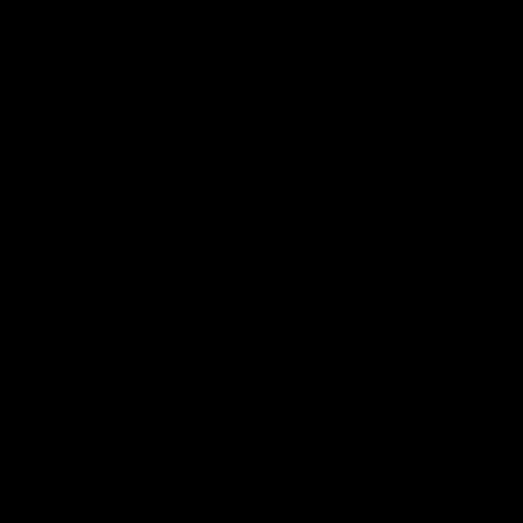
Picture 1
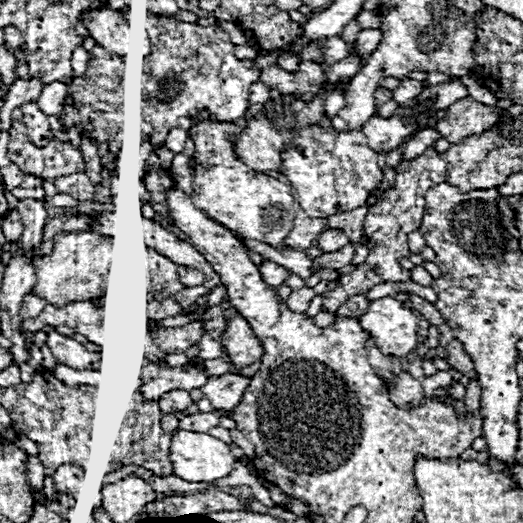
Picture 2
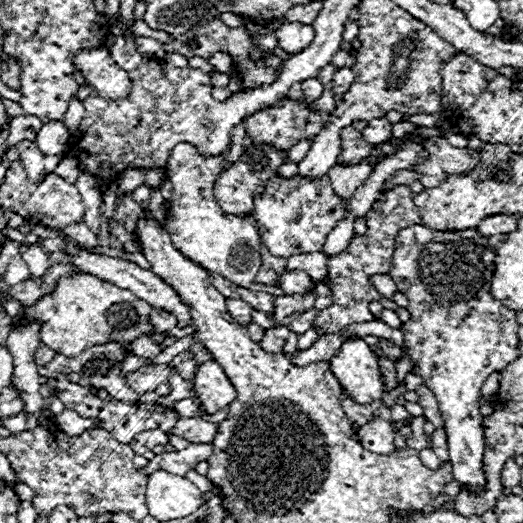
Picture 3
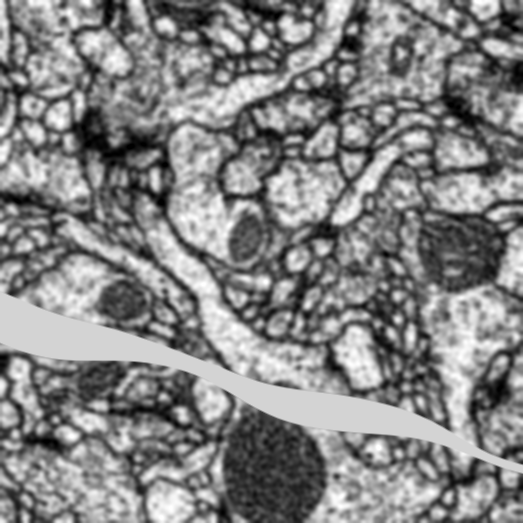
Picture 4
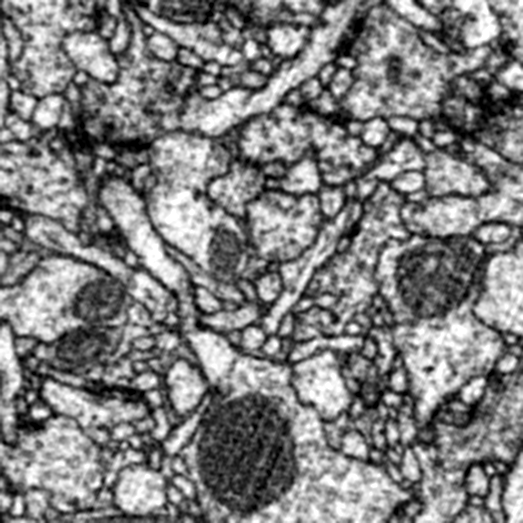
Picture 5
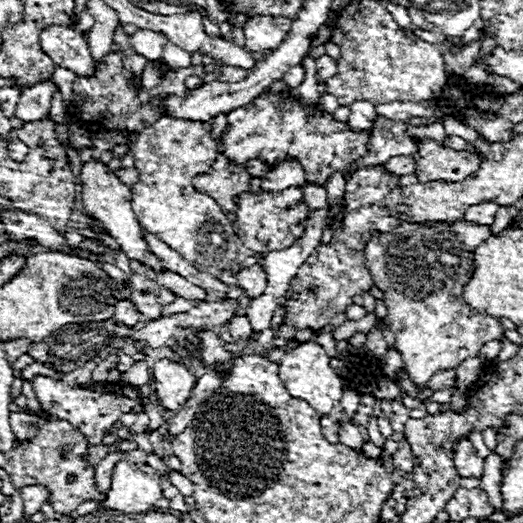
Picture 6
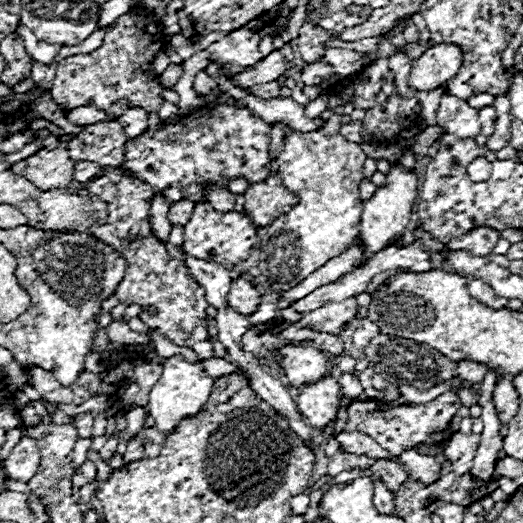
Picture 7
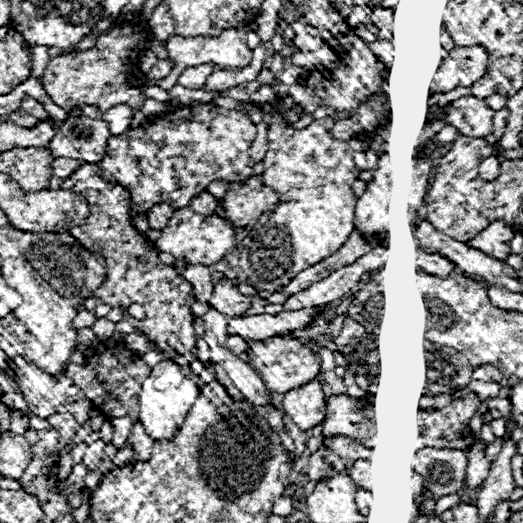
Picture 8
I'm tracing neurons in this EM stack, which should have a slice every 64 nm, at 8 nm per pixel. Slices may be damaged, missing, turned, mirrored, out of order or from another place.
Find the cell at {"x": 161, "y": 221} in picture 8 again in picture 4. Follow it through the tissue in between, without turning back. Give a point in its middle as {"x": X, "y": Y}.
{"x": 352, "y": 162}

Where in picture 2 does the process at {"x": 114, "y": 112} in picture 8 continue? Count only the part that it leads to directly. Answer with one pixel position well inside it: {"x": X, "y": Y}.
{"x": 409, "y": 90}

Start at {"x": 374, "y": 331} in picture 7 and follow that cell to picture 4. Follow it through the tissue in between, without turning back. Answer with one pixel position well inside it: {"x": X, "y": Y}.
{"x": 161, "y": 313}

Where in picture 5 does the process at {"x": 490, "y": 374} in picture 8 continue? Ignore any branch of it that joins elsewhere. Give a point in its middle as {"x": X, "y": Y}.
{"x": 23, "y": 347}

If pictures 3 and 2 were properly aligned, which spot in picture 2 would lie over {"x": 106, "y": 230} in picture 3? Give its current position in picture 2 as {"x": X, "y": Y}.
{"x": 109, "y": 187}

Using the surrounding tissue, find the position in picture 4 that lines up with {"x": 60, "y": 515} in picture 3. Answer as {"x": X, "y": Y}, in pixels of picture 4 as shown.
{"x": 58, "y": 521}

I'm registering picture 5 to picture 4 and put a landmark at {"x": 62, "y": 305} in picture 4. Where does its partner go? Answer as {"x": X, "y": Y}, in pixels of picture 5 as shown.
{"x": 36, "y": 311}

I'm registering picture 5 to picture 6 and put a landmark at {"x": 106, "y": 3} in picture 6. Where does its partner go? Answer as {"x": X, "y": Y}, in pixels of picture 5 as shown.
{"x": 127, "y": 9}

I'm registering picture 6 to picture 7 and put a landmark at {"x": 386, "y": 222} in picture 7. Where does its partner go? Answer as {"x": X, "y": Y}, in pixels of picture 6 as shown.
{"x": 108, "y": 206}

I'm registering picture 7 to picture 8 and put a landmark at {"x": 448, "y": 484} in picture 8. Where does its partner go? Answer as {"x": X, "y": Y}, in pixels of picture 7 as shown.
{"x": 431, "y": 482}

